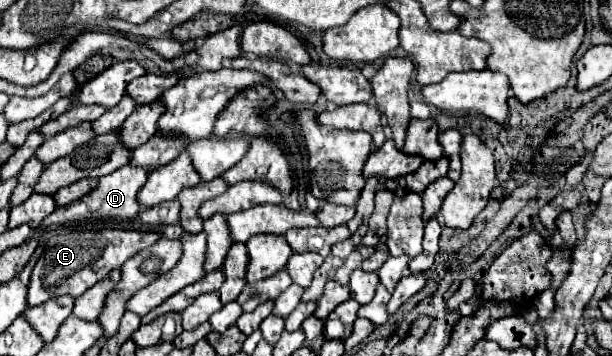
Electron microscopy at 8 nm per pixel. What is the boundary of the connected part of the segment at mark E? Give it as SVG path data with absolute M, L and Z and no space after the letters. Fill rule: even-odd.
M103 229L103 231L85 231L85 233L65 233L55 235L47 241L43 255L31 273L31 285L27 293L27 305L37 307L53 297L69 295L79 297L97 281L105 279L109 271L119 269L127 259L137 255L139 251L155 245L159 241L157 233L143 231L119 231L119 229Z

